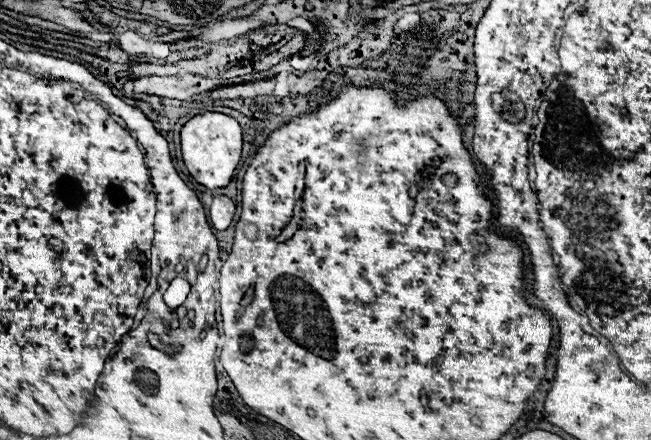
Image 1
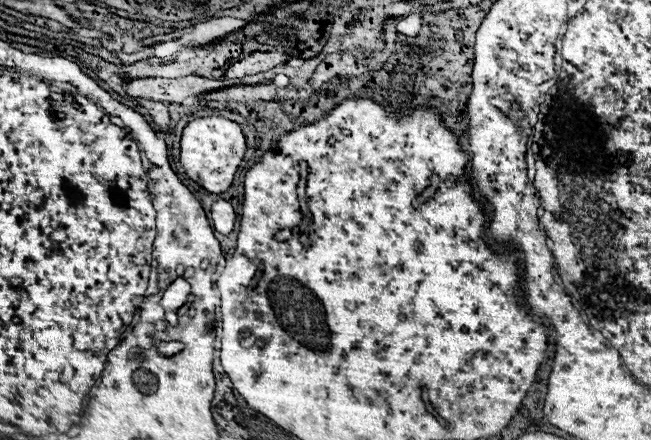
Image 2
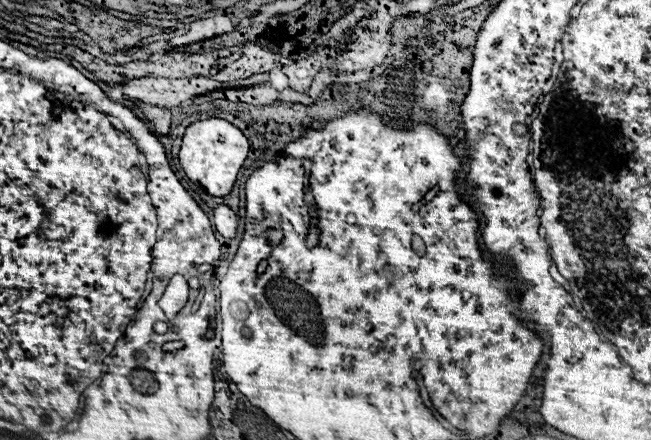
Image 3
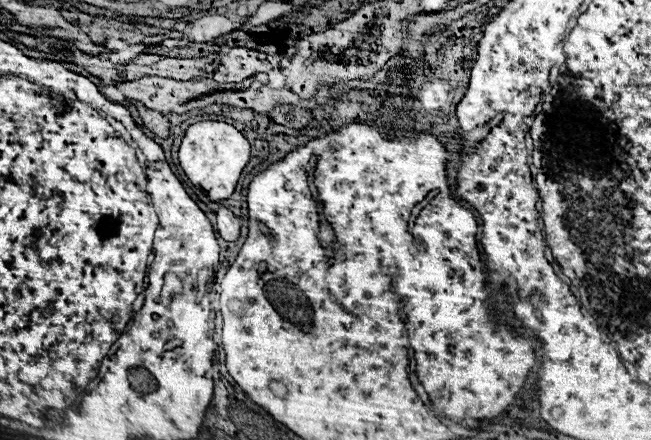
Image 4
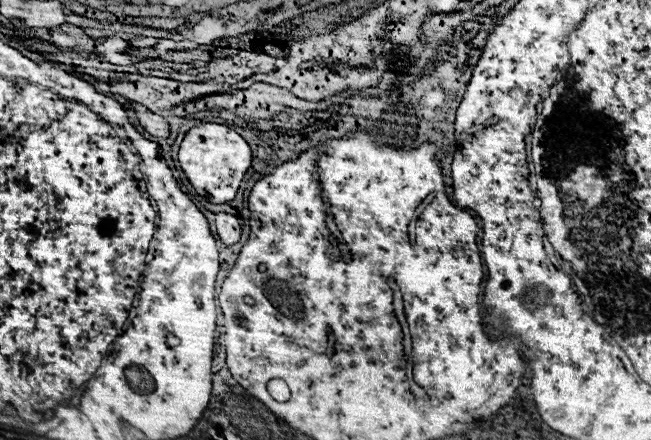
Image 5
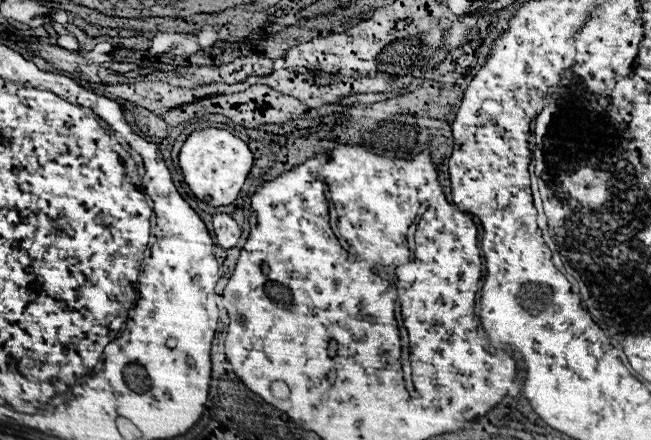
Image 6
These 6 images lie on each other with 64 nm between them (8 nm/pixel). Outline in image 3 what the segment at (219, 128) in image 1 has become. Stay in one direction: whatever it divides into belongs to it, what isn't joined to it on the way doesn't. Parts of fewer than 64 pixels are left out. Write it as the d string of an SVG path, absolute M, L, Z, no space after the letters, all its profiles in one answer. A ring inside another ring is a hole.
M206 118L206 120L198 120L186 128L178 158L180 158L180 164L186 172L186 176L192 182L198 182L200 186L204 186L204 190L210 196L226 196L226 194L230 194L230 190L236 182L238 170L242 168L242 164L248 156L248 150L250 150L248 140L240 132L240 128L236 128L234 124L230 124L222 118Z

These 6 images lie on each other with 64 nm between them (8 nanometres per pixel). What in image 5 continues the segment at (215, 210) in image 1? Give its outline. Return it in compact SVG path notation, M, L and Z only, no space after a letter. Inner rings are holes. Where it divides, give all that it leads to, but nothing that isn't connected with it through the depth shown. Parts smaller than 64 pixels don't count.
M226 212L216 214L216 232L226 246L236 244L240 240L240 230L242 228L240 228L240 222L236 216L226 214Z

